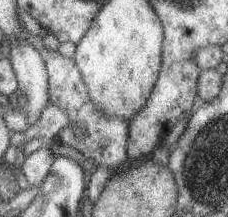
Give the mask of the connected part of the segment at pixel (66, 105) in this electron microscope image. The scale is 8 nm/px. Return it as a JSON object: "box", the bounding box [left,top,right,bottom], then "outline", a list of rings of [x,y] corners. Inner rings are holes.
{"box":[27,35,130,169],"outline":[[[27,35],[27,41],[41,53],[47,73],[49,73],[49,102],[56,105],[69,115],[73,125],[85,127],[85,135],[75,135],[72,128],[63,128],[58,133],[58,139],[80,151],[87,160],[97,161],[99,166],[106,166],[113,169],[121,169],[125,163],[130,162],[127,155],[127,143],[129,142],[129,125],[127,119],[121,117],[109,117],[95,109],[95,103],[89,97],[87,85],[83,81],[83,75],[77,67],[73,58],[63,57],[58,51],[47,49],[43,45],[42,37],[39,35]]]}

